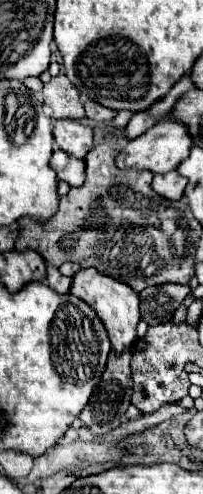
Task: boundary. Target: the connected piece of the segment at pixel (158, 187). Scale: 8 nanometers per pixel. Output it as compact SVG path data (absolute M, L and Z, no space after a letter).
M169 171L169 173L163 173L163 175L155 175L153 177L153 191L165 199L181 199L183 197L183 191L185 191L185 185L187 185L187 179L181 177L177 171Z

